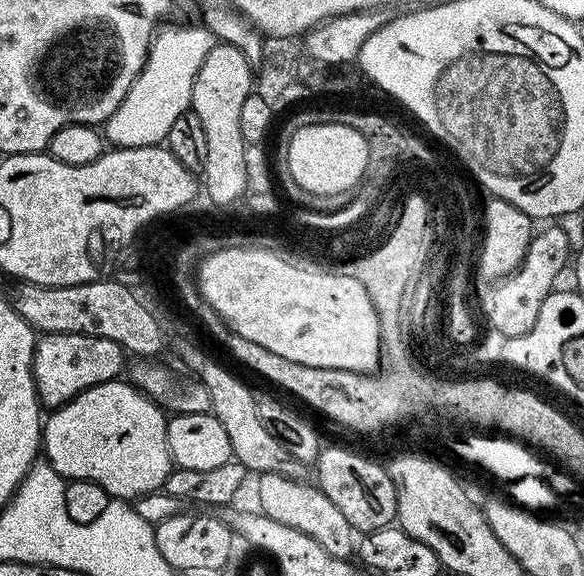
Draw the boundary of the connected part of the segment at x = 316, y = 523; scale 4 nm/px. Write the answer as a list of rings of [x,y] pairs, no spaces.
[[[269,473],[268,475],[258,476],[260,481],[261,505],[260,512],[267,515],[273,521],[281,521],[281,525],[289,525],[293,529],[297,529],[301,533],[305,533],[309,537],[313,537],[313,541],[317,541],[317,545],[321,545],[321,549],[328,551],[333,557],[338,559],[350,560],[357,551],[357,532],[351,528],[349,521],[345,521],[341,510],[329,501],[329,497],[325,497],[325,493],[320,491],[318,486],[308,484],[303,481],[296,481],[289,477],[281,477],[277,473]]]

